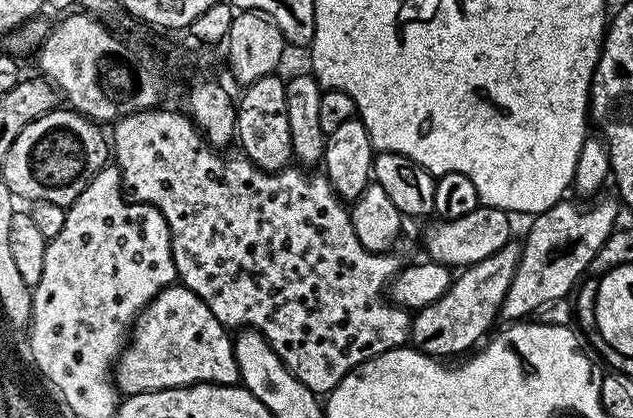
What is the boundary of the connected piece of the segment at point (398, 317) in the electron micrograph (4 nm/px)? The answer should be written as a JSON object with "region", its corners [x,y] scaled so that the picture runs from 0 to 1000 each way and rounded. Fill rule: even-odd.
{"region":[[[261,261],[221,263],[177,294],[175,368],[182,380],[185,404],[191,409],[196,452],[215,481],[242,493],[258,517],[267,548],[273,629],[280,644],[284,682],[308,699],[308,708],[314,708],[314,718],[321,718],[321,727],[327,727],[327,737],[333,737],[333,746],[340,756],[340,766],[346,766],[346,775],[352,775],[357,785],[374,780],[373,785],[406,789],[425,816],[428,833],[441,852],[441,861],[450,866],[452,880],[502,947],[518,945],[520,935],[528,933],[536,919],[536,909],[542,909],[542,900],[548,900],[548,890],[555,890],[561,878],[573,873],[580,861],[586,861],[605,842],[629,837],[630,830],[648,816],[648,744],[635,742],[632,732],[622,732],[611,711],[611,687],[621,672],[627,648],[635,644],[637,627],[626,617],[626,605],[594,608],[573,593],[573,584],[567,584],[567,565],[561,565],[561,545],[551,524],[547,486],[526,457],[526,445],[512,414],[483,414],[476,402],[468,402],[469,407],[452,402],[438,407],[433,416],[423,416],[419,407],[411,407],[395,378],[379,364],[355,371],[355,364],[332,349],[297,270],[286,266],[284,273],[280,263]]]}

